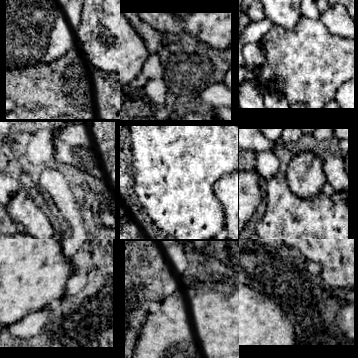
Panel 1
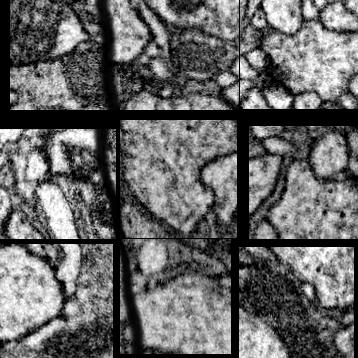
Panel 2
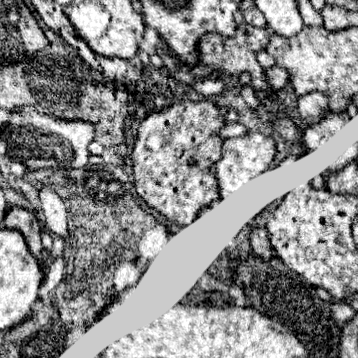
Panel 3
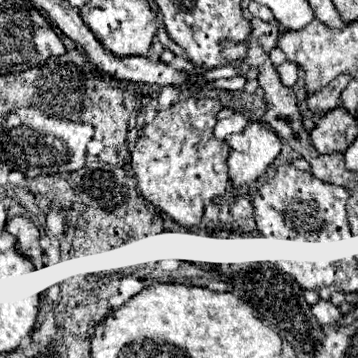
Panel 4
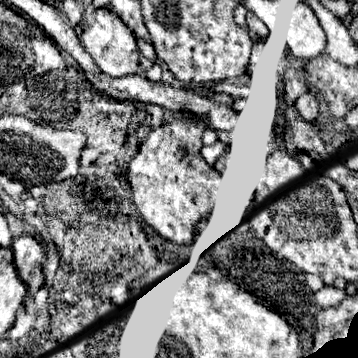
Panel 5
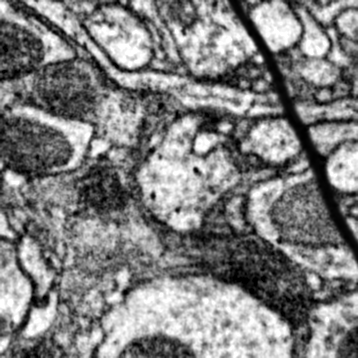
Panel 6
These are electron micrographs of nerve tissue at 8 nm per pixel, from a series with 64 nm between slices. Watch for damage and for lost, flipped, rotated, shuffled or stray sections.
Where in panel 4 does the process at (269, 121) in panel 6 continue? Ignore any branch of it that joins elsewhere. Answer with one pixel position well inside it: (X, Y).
(251, 151)

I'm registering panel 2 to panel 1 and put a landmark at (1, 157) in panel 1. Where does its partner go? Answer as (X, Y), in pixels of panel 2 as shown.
(2, 167)

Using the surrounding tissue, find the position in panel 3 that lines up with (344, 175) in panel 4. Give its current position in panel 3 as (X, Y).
(351, 187)

